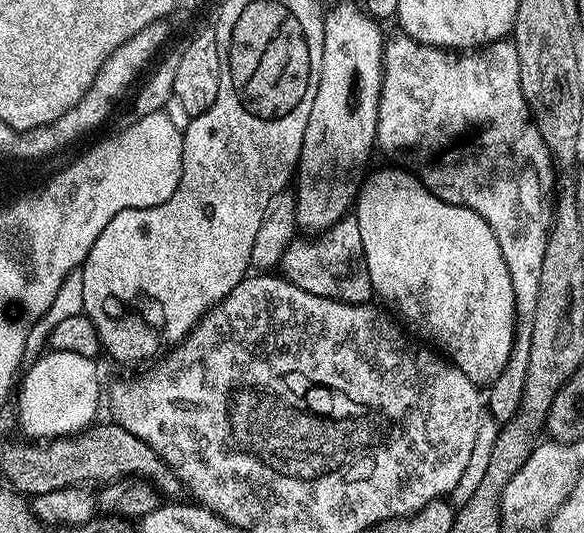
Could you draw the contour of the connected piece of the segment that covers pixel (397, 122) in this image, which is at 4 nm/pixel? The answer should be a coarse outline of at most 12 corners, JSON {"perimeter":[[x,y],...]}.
{"perimeter":[[514,39],[383,46],[378,151],[493,230],[523,402],[556,161]]}

